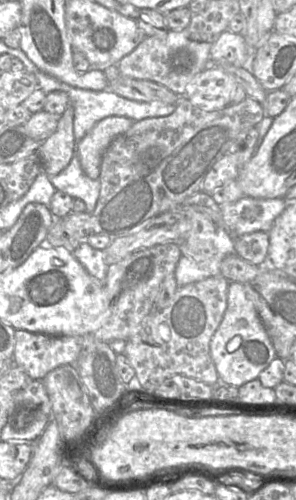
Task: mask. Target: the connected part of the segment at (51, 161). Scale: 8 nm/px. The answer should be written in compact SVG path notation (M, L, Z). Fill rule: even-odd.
M69 99L69 104L67 108L65 109L64 113L59 117L58 126L55 132L51 136L49 136L45 141L42 142L40 148L40 159L42 163L42 169L50 177L56 176L59 173L61 173L69 165L71 159L73 158L73 155L76 150L73 123L74 123L74 108L70 103L70 99Z

